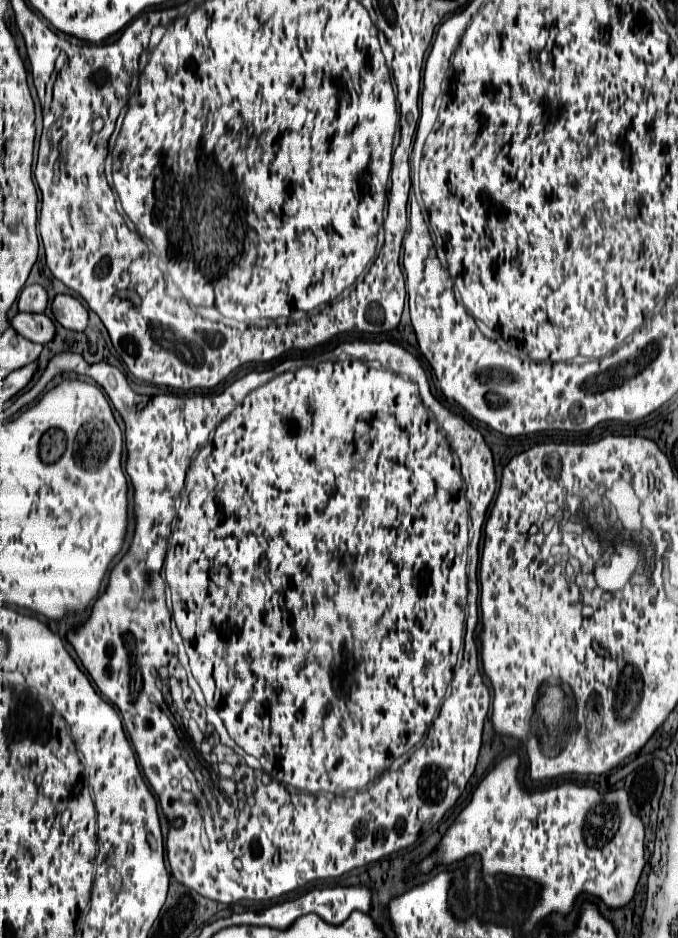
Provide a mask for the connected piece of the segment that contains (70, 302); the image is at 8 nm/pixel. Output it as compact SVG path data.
M56 295L52 301L52 313L62 327L72 331L84 331L88 325L86 307L72 295Z

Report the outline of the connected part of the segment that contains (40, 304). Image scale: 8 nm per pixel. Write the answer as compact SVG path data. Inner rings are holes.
M28 285L18 297L18 309L26 313L44 313L48 305L48 295L40 285Z

